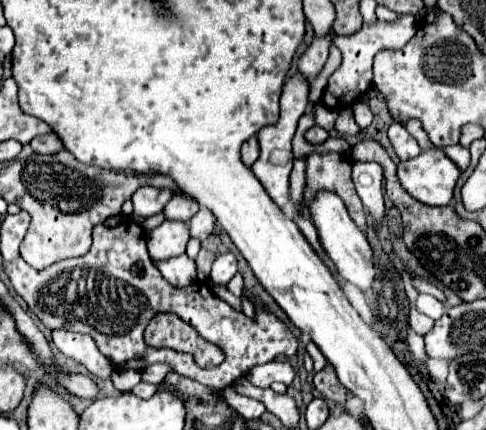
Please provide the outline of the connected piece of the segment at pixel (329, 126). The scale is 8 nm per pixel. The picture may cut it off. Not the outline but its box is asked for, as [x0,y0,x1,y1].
[315,101,337,131]

